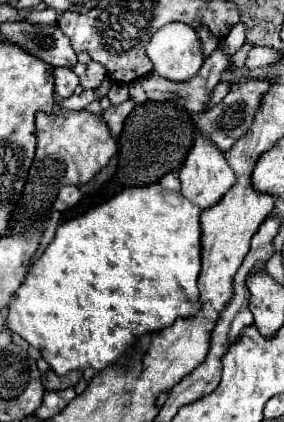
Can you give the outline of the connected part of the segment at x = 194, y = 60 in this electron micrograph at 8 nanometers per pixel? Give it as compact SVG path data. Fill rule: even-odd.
M170 22L154 32L146 44L146 56L160 76L176 82L192 78L204 62L194 28L182 22Z

